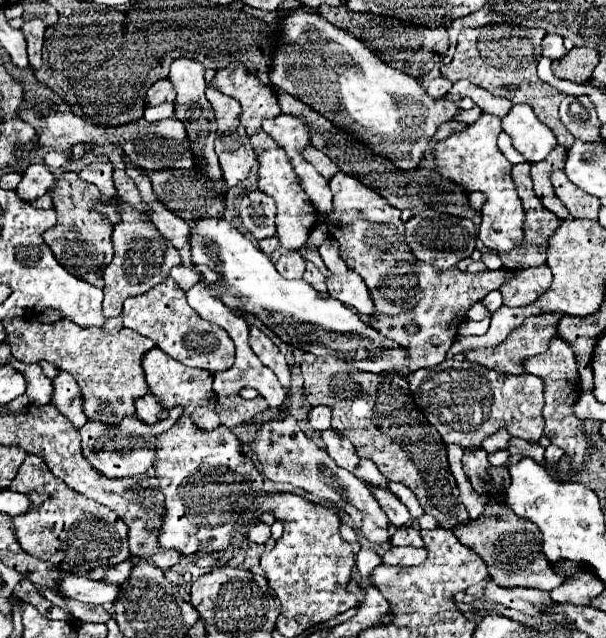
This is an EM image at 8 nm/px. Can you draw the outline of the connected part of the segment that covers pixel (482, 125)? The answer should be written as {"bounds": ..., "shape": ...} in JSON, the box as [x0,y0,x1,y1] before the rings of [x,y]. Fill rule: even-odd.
{"bounds":[434,113,524,253],"shape":[[[484,113],[468,129],[450,135],[448,139],[440,141],[434,147],[436,165],[442,177],[460,183],[468,191],[486,193],[486,203],[482,207],[482,227],[479,228],[478,238],[488,249],[498,253],[520,247],[524,239],[524,229],[522,229],[524,211],[522,211],[522,201],[510,177],[512,163],[502,155],[502,151],[496,145],[500,131],[502,131],[500,119],[490,113]]]}

